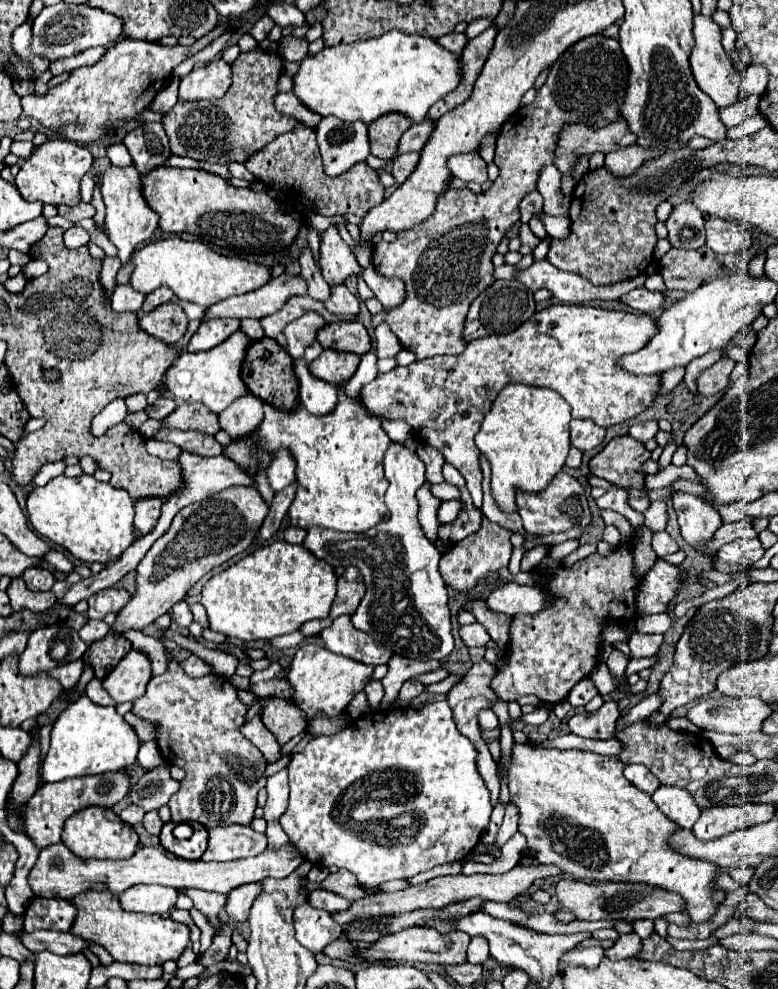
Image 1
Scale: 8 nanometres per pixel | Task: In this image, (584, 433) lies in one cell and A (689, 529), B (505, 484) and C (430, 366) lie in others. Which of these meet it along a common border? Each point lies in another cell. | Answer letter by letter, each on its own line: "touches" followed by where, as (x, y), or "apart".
A: apart
B: touches (569, 432)
C: touches (590, 420)

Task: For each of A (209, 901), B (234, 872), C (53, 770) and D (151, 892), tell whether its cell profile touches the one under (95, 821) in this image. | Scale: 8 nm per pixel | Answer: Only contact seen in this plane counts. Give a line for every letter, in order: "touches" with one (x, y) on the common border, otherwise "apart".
A: apart
B: touches (95, 858)
C: apart
D: apart

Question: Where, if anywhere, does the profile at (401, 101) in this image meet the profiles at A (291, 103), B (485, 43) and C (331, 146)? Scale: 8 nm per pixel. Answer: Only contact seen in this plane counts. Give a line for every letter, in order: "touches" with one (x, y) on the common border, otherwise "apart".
A: touches (305, 106)
B: touches (450, 91)
C: touches (345, 120)

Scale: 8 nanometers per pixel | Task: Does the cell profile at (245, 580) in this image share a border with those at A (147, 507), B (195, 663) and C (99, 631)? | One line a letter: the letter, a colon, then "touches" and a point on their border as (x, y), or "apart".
A: apart
B: apart
C: apart

